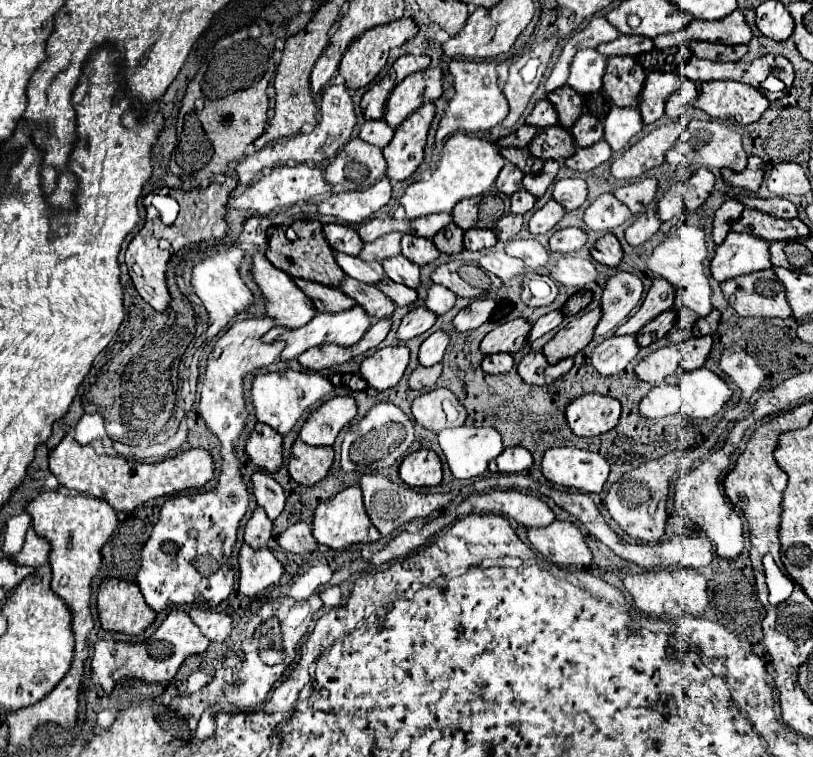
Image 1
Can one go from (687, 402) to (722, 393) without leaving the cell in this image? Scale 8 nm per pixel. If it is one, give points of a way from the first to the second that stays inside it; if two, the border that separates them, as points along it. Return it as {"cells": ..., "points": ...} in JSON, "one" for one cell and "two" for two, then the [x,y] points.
{"cells":"one","points":[[705,398]]}

